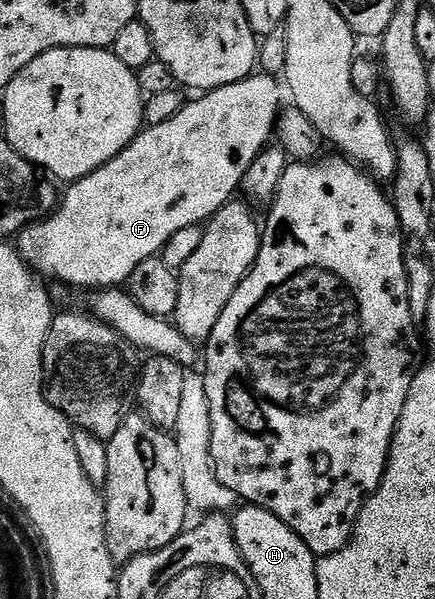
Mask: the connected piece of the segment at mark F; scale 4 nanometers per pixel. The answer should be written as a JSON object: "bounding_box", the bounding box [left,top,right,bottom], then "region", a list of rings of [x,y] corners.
{"bounding_box":[18,73,282,292],"region":[[[253,73],[251,78],[243,78],[240,82],[226,84],[217,90],[201,93],[199,96],[193,97],[196,98],[193,102],[192,99],[185,101],[184,107],[174,116],[170,116],[170,120],[166,120],[157,126],[141,129],[140,133],[136,135],[136,139],[118,156],[114,156],[114,160],[110,160],[102,168],[90,172],[77,182],[71,183],[65,189],[68,191],[62,194],[58,205],[51,213],[20,231],[18,249],[29,270],[39,275],[41,279],[53,278],[56,282],[65,282],[68,286],[77,286],[80,290],[92,290],[91,292],[123,287],[127,283],[128,277],[134,272],[134,268],[138,268],[138,264],[142,264],[142,260],[157,257],[170,240],[170,236],[174,236],[174,232],[182,232],[182,228],[207,223],[208,219],[213,218],[227,202],[231,202],[237,197],[250,164],[254,164],[254,160],[260,155],[260,151],[269,145],[276,128],[276,119],[282,113],[280,90],[276,87],[276,82],[277,79],[271,74]]]}

